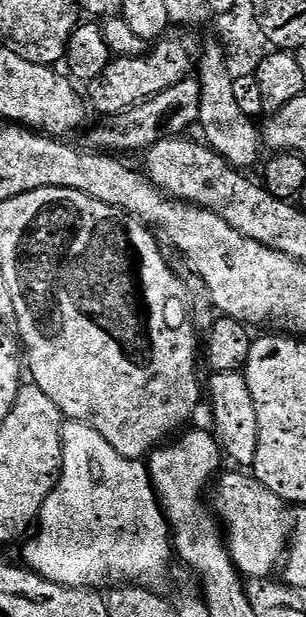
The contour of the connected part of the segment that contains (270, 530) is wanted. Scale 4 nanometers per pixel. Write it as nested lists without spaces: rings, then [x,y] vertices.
[[[236,472],[240,474],[219,475],[216,486],[216,506],[214,513],[222,523],[223,533],[226,535],[228,551],[232,557],[232,563],[240,571],[245,579],[272,578],[281,569],[286,555],[290,549],[290,514],[287,514],[286,504],[270,488],[266,488],[261,482],[248,472]]]

